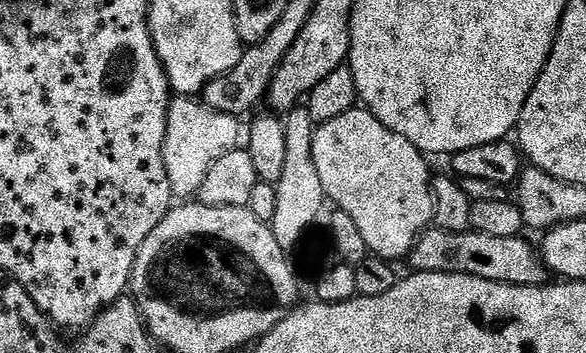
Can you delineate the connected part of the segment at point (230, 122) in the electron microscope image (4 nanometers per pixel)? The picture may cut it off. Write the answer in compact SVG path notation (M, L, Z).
M178 97L168 109L168 125L164 137L164 165L170 182L170 194L186 201L197 196L208 169L224 157L224 153L239 150L238 134L242 127L239 116L220 113L207 107L205 102L194 97Z

